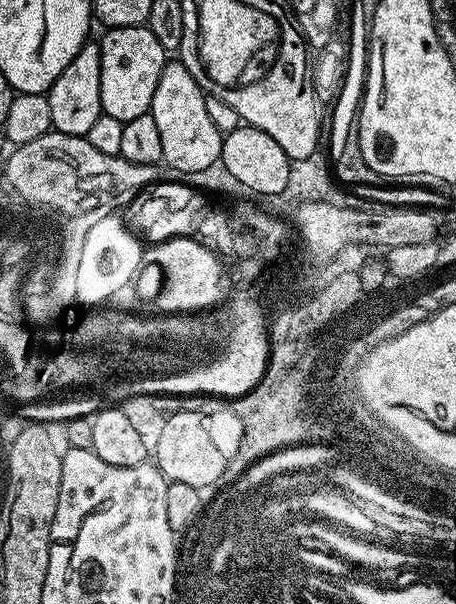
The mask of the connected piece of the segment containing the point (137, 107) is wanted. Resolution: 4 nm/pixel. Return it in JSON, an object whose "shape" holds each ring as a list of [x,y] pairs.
{"shape":[[[147,25],[139,27],[109,27],[98,39],[102,57],[102,93],[100,109],[103,114],[118,117],[129,123],[134,117],[142,117],[152,110],[154,89],[158,89],[158,77],[166,62],[166,53],[158,45],[158,37],[150,33]]]}

